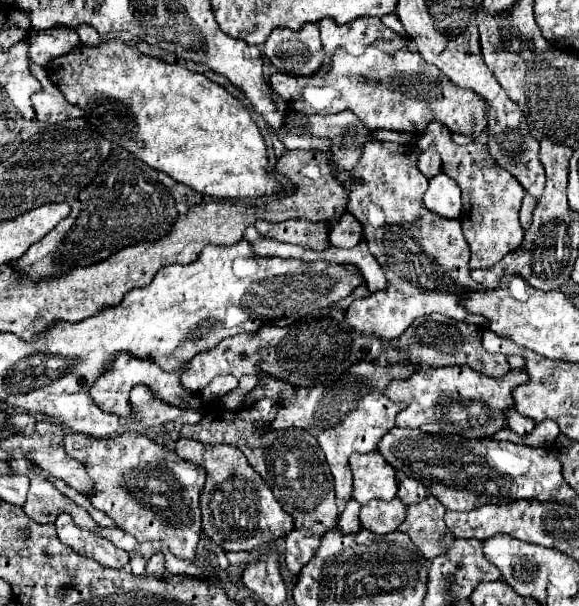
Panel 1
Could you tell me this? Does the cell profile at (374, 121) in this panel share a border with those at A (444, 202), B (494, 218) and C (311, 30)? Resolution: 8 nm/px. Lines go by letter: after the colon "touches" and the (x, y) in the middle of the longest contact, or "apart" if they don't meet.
A: apart
B: touches (431, 122)
C: touches (301, 75)

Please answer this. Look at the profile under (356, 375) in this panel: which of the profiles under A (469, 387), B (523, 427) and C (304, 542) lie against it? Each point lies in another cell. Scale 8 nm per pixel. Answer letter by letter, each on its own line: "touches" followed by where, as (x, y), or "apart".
A: touches (395, 400)
B: apart
C: touches (320, 448)

